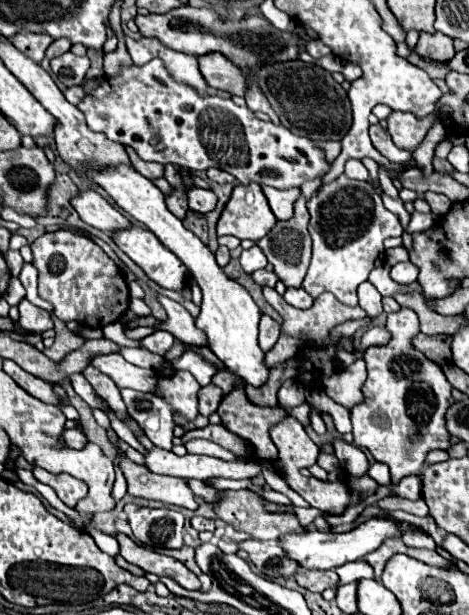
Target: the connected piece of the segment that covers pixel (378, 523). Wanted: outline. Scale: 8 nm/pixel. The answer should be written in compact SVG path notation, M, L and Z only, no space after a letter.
M374 516L370 520L366 520L364 524L356 526L350 532L342 532L342 534L324 534L320 530L310 530L308 534L288 534L286 538L280 538L282 548L286 550L286 554L290 554L290 558L294 558L300 566L308 568L308 570L330 570L336 566L342 566L346 562L364 558L366 554L378 550L382 546L382 542L390 540L390 538L402 538L404 532L424 532L420 526L414 526L406 520L396 520L396 518L380 518Z

